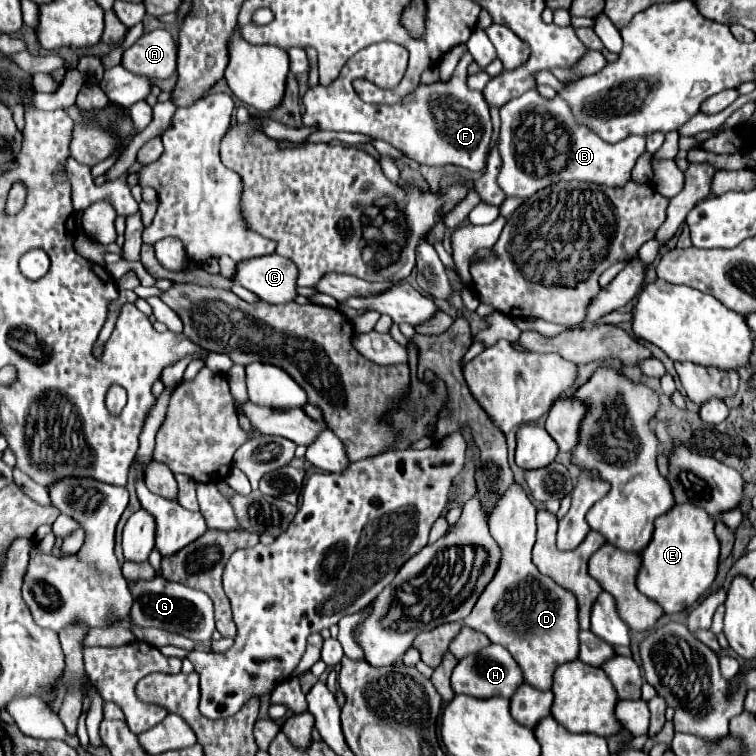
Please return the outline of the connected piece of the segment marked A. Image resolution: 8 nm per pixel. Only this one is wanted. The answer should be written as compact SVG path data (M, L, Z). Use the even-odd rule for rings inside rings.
M164 29L144 33L122 55L122 67L148 79L166 79L176 71L176 43Z

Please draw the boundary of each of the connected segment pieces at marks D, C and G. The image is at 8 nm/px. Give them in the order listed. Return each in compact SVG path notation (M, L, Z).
M518 483L500 497L488 525L502 553L500 567L482 591L472 613L464 619L464 625L484 633L492 643L506 647L520 665L524 683L548 691L552 687L554 669L578 657L576 597L542 575L532 563L530 553L536 539L536 507Z
M278 253L246 259L236 265L232 281L256 293L268 303L290 303L296 297L296 265Z
M156 577L152 581L136 581L130 587L134 597L134 607L130 613L130 621L138 627L158 627L170 633L184 635L196 643L210 641L214 633L214 609L212 599L206 593L190 589L182 583L168 583L164 577Z

